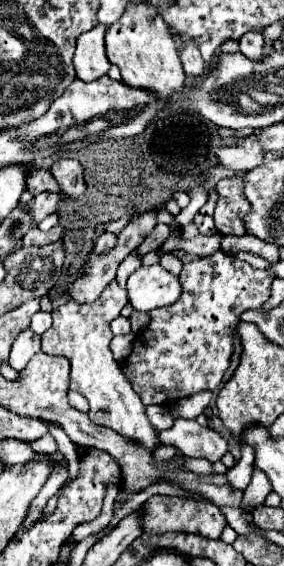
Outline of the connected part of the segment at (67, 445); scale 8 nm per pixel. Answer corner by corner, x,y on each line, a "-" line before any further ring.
50,423
48,432
55,439
58,450
66,457
68,461
69,476
66,481
76,478
79,473
79,456
76,452
76,445
57,424

